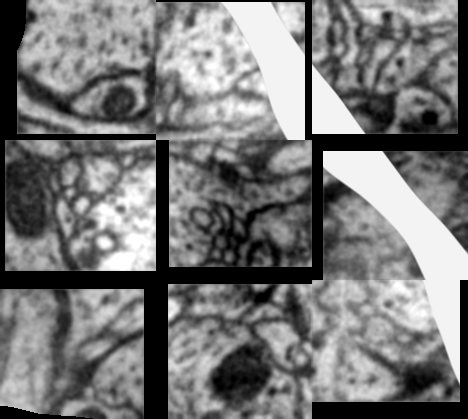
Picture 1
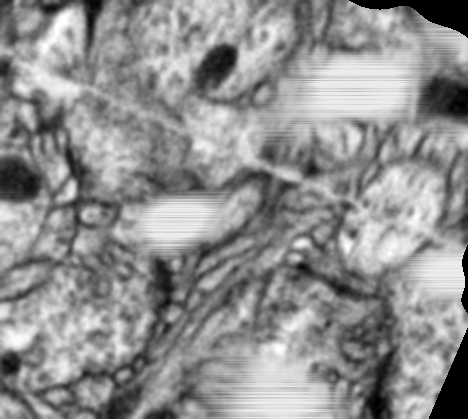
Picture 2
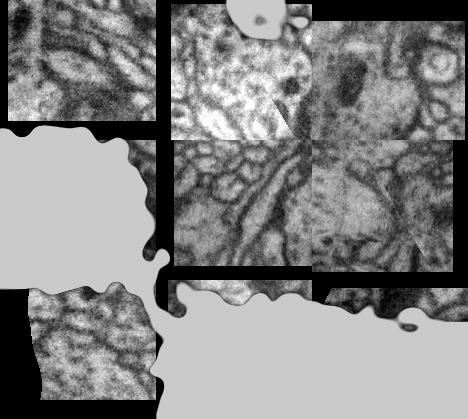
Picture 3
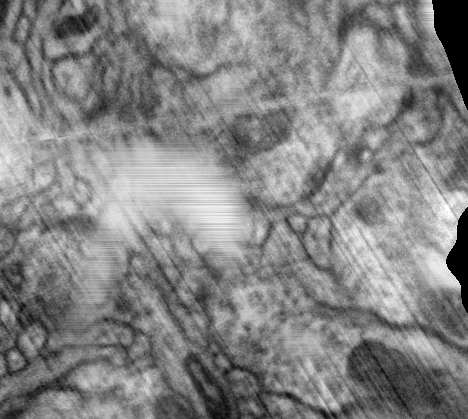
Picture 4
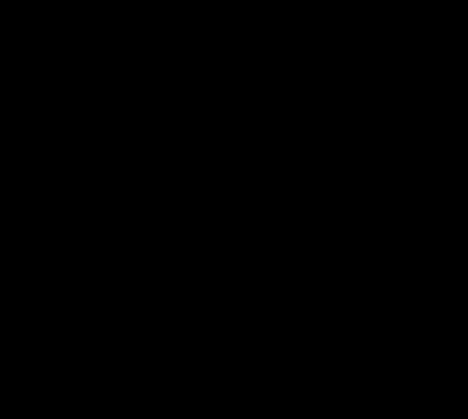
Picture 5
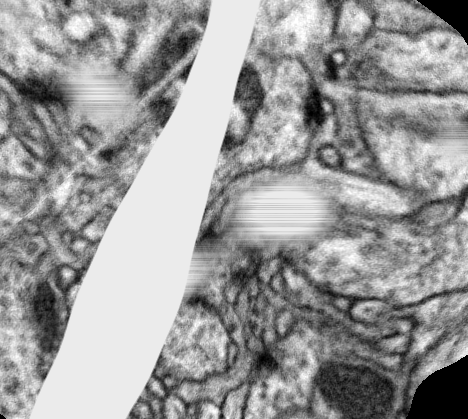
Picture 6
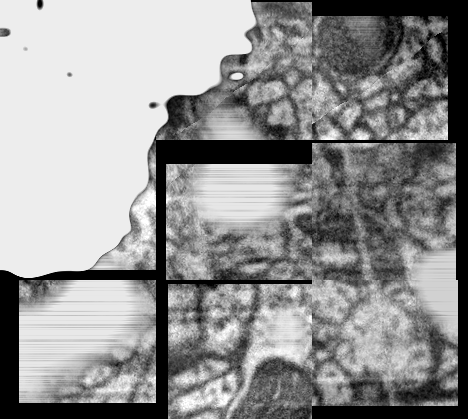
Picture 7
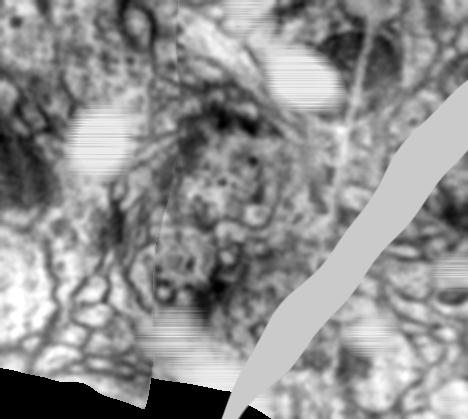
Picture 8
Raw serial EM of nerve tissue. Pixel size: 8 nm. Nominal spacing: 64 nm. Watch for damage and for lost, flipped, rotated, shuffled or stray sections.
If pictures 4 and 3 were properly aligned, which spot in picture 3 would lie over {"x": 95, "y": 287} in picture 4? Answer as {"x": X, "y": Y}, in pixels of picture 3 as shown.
{"x": 182, "y": 254}

